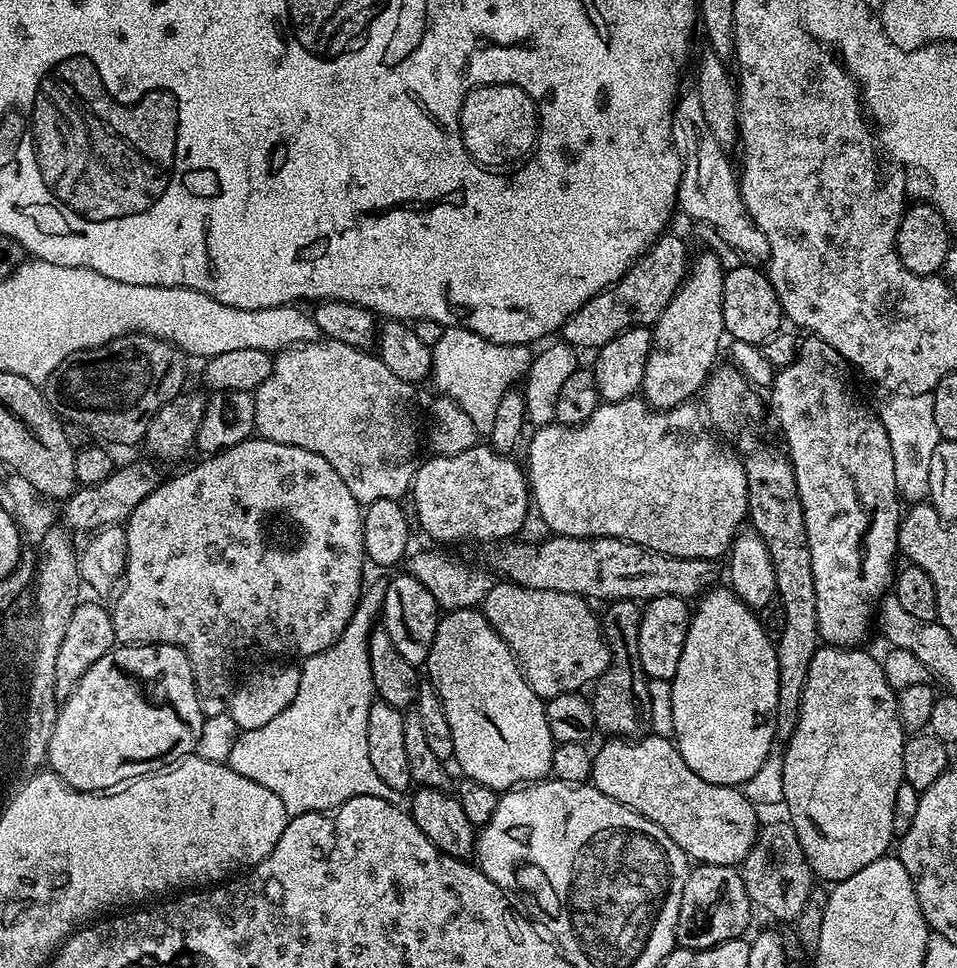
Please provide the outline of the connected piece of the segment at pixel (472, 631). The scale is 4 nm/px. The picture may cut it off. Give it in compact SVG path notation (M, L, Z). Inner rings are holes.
M479 607L454 608L441 615L426 671L427 679L440 695L446 710L446 722L450 722L454 734L455 763L460 763L467 779L497 790L511 790L529 782L539 782L551 773L554 741L546 722L545 701L530 690L510 646L506 646L494 626L490 626Z

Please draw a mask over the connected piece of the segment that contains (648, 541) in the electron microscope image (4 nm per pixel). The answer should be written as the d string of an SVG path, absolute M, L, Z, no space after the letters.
M633 398L630 400L623 400L622 402L602 402L594 410L594 414L590 417L585 424L580 424L577 428L568 428L564 424L550 423L535 429L536 432L532 436L532 441L528 444L528 464L526 463L526 477L529 481L530 487L530 500L534 505L535 515L539 516L540 521L544 523L545 529L549 533L558 536L609 536L610 538L618 538L626 542L634 542L638 546L648 548L652 552L661 552L667 556L674 558L698 558L699 560L720 560L731 549L733 540L736 539L738 533L745 527L746 517L748 514L748 483L746 482L746 470L744 469L743 459L738 455L731 456L718 441L714 435L713 429L706 423L705 417L702 415L699 407L695 408L695 403L685 402L674 406L673 408L665 408L663 410L653 410L648 407L648 404L642 398Z

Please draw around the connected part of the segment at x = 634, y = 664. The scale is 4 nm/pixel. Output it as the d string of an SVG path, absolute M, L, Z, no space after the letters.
M614 600L605 608L608 609L600 616L600 629L608 641L608 669L596 679L590 692L596 726L608 738L643 738L649 735L650 725L646 680L640 670L638 654L638 626L642 608L635 600Z

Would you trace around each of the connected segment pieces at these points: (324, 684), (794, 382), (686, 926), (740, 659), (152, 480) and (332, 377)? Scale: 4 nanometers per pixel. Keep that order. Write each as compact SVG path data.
M384 582L371 584L361 591L354 614L340 637L326 650L303 661L294 702L290 702L290 706L282 710L282 714L270 718L266 726L258 726L258 730L241 731L227 760L228 767L242 774L242 778L250 778L250 782L258 782L258 786L274 790L274 794L282 798L289 817L301 816L307 812L331 813L355 796L373 796L391 804L397 803L398 794L390 790L386 782L382 782L370 762L370 746L366 734L366 722L370 722L370 706L376 696L374 678L370 674L368 643L373 627L381 615L384 595L388 589Z
M804 338L799 341L796 358L790 366L779 369L775 373L770 394L772 394L772 408L776 411L776 420L780 423L780 428L784 431L784 440L788 443L786 455L792 462L792 469L798 482L798 494L802 498L802 510L806 518L806 534L808 535L808 545L810 546L810 558L814 566L814 594L818 602L818 630L821 641L825 645L837 648L849 646L860 646L868 636L868 627L873 627L874 615L884 597L889 595L894 584L894 567L892 563L898 557L900 547L900 521L902 519L901 497L896 490L894 482L894 454L890 450L890 438L882 426L879 415L875 411L871 412L866 405L860 404L858 397L852 393L852 388L848 385L848 376L844 373L846 361L830 342L815 338Z
M697 863L686 878L682 906L678 910L676 943L681 948L713 948L727 940L741 939L752 920L752 908L754 902L735 867Z
M717 586L699 597L686 634L686 646L682 646L678 670L670 683L674 702L672 736L686 766L711 784L742 786L754 778L758 766L773 755L772 740L777 739L778 658L773 637L769 636L759 615L745 606L731 587Z
M151 459L136 460L133 464L117 467L106 478L106 482L98 482L98 486L80 486L63 501L64 520L72 528L77 528L83 534L91 534L101 528L111 528L123 525L130 518L130 514L154 491L162 482L162 475L155 468L157 465Z
M321 338L309 344L296 344L293 348L285 348L283 352L275 353L270 378L266 378L266 382L262 382L262 386L258 386L255 390L256 432L261 440L282 442L286 446L298 446L302 450L310 450L314 454L326 458L326 462L330 462L330 466L334 466L334 470L338 470L338 478L342 478L342 482L346 482L346 486L350 486L350 494L354 494L354 498L359 500L361 505L367 506L379 500L400 500L409 495L412 479L416 476L422 463L422 455L420 456L422 428L420 432L419 426L416 425L416 392L417 389L413 385L402 382L402 378L397 378L393 372L386 370L383 360L371 351L351 348L327 338Z

